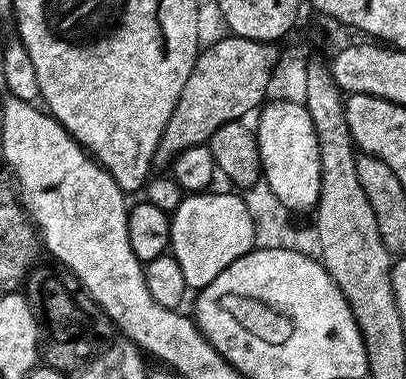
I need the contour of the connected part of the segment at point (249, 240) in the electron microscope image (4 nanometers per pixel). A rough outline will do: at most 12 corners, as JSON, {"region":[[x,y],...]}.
{"region":[[190,193],[169,216],[187,288],[255,250],[246,200]]}

